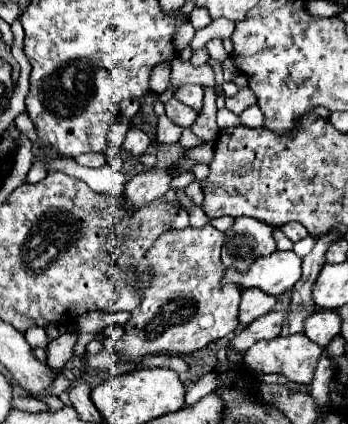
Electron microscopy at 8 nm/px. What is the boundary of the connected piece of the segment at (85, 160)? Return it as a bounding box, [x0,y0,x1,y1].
[75,152,105,168]

